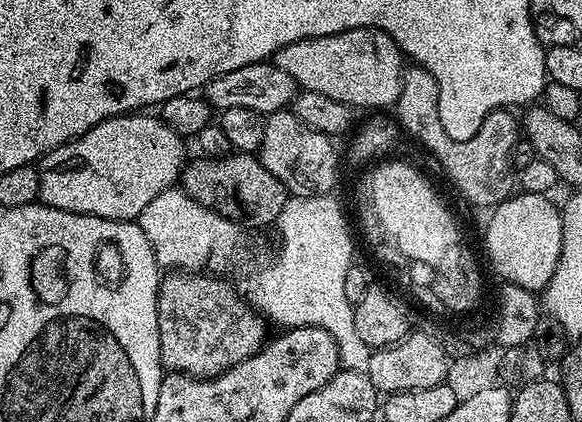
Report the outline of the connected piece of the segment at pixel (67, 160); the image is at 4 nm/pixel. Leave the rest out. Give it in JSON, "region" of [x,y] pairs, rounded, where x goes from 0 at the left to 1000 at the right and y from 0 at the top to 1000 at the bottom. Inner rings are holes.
{"region":[[[220,268],[216,273],[194,273],[191,280],[174,287],[160,306],[153,306],[143,320],[132,322],[131,329],[108,339],[98,353],[81,360],[72,377],[65,379],[64,403],[67,408],[67,467],[65,479],[74,481],[79,491],[96,491],[98,495],[112,495],[119,505],[139,505],[141,509],[158,509],[160,514],[174,514],[175,519],[210,519],[213,524],[237,521],[239,507],[249,495],[249,486],[256,486],[256,476],[263,476],[263,467],[270,467],[270,457],[277,457],[284,448],[302,441],[309,431],[311,408],[323,384],[321,348],[316,322],[306,320],[297,306],[290,306],[290,296],[284,296],[278,280],[266,282],[259,268]]]}

